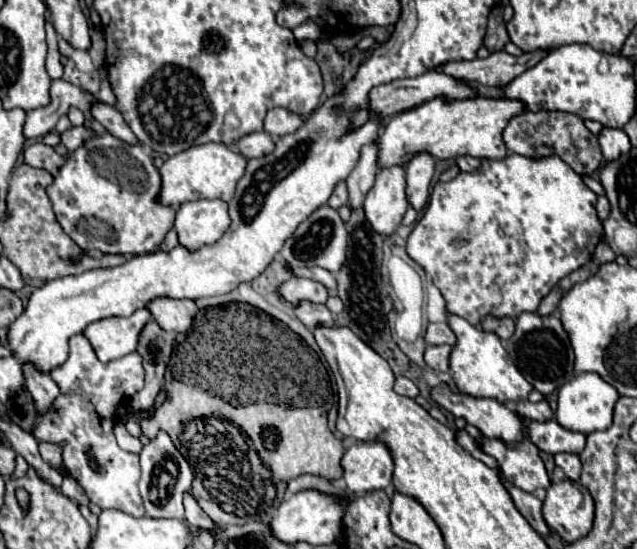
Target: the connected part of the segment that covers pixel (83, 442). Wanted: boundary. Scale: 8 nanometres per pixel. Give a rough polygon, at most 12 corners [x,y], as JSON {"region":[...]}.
{"region":[[86,336],[50,376],[36,440],[62,444],[90,502],[146,516],[138,454],[114,436],[144,384],[138,352],[104,364]]}

